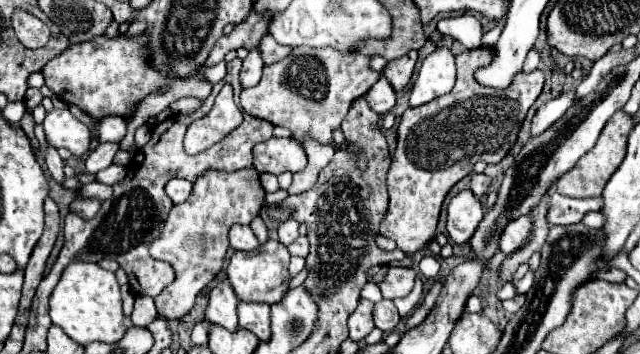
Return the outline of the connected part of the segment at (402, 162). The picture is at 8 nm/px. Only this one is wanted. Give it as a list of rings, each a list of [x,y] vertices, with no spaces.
[[[472,49],[456,57],[456,85],[450,93],[404,111],[398,123],[398,147],[392,155],[388,171],[390,207],[380,221],[378,233],[396,241],[398,249],[408,255],[422,249],[434,239],[442,201],[448,191],[472,173],[476,161],[500,163],[510,147],[516,143],[518,131],[544,85],[540,69],[532,73],[518,73],[506,91],[478,87],[474,71],[490,63],[492,49]]]

